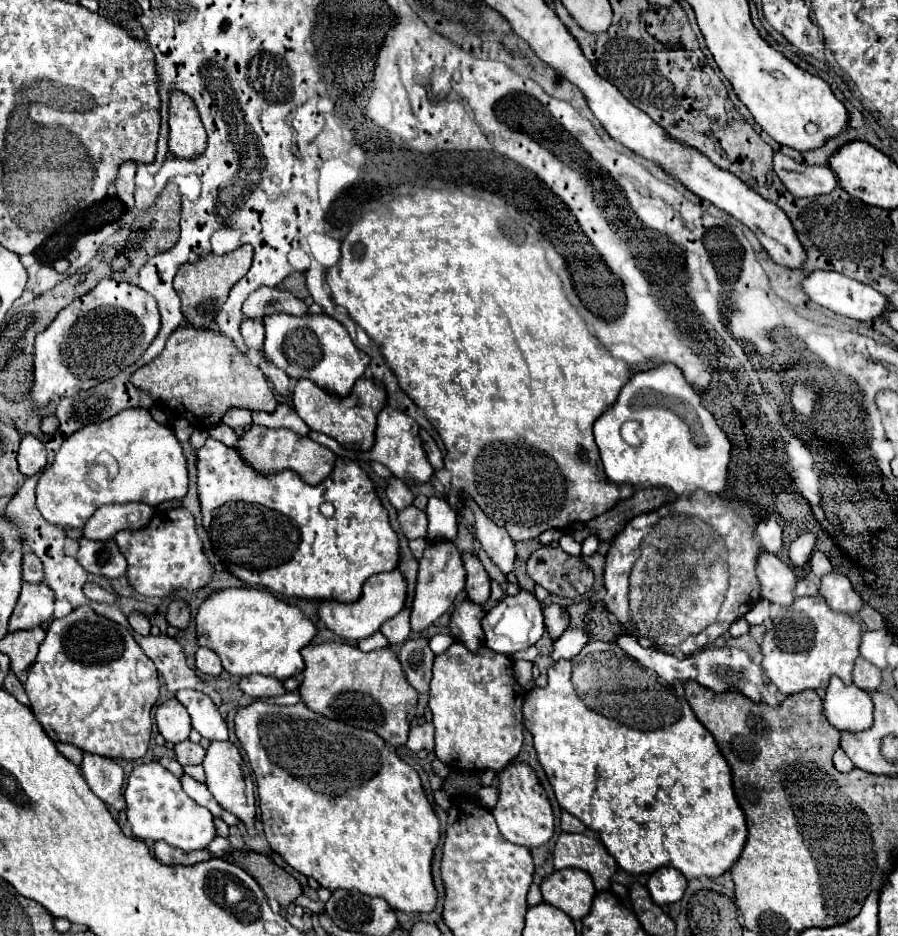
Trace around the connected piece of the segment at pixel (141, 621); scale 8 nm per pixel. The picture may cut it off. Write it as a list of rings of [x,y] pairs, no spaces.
[[[132,612],[130,616],[128,616],[128,622],[130,622],[130,626],[132,626],[132,630],[134,632],[138,632],[138,634],[150,634],[150,620],[142,614],[142,612]]]

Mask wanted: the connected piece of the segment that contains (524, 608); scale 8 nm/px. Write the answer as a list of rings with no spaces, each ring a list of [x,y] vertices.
[[[520,588],[516,596],[502,598],[490,612],[486,612],[486,616],[482,618],[482,630],[486,636],[484,640],[486,646],[492,648],[494,652],[502,652],[510,656],[514,652],[526,650],[528,646],[536,644],[546,630],[544,616],[542,616],[542,604],[530,590]]]

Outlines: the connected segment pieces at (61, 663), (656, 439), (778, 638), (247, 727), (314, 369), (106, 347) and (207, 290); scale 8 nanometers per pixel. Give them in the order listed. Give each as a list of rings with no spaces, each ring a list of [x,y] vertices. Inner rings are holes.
[[[80,606],[68,616],[50,622],[24,688],[30,698],[30,710],[54,742],[68,742],[82,752],[112,760],[136,760],[146,754],[152,730],[150,710],[158,700],[160,688],[156,666],[136,644],[130,630],[96,614],[90,606]]]
[[[662,364],[634,374],[622,386],[616,402],[594,422],[594,436],[600,448],[604,474],[614,484],[666,486],[676,496],[694,494],[696,490],[720,494],[726,488],[732,444],[674,364]],[[674,410],[684,410],[684,418]],[[626,420],[638,420],[642,424],[638,432],[642,440],[640,446],[628,446],[622,440],[620,426]]]
[[[822,596],[794,598],[794,602],[786,608],[782,608],[778,612],[778,616],[772,620],[772,628],[766,630],[764,640],[760,644],[764,676],[786,696],[808,690],[808,688],[812,688],[812,690],[826,688],[828,680],[832,676],[838,676],[844,684],[852,684],[852,668],[854,668],[854,660],[858,658],[860,638],[862,638],[860,624],[848,614],[832,612]]]
[[[252,702],[250,706],[238,708],[236,718],[236,736],[242,744],[242,748],[248,754],[250,766],[256,776],[258,784],[258,800],[260,800],[260,814],[264,822],[264,832],[266,840],[272,846],[274,852],[278,852],[292,868],[302,872],[304,876],[312,876],[320,886],[328,888],[330,892],[336,888],[344,890],[358,890],[368,896],[378,896],[384,898],[394,910],[400,912],[432,912],[436,906],[436,890],[432,884],[432,874],[430,874],[430,862],[432,862],[432,852],[440,840],[440,824],[438,818],[426,800],[426,794],[422,790],[420,778],[414,768],[410,768],[406,762],[398,758],[398,754],[388,748],[388,744],[376,736],[374,732],[352,728],[348,724],[342,724],[338,720],[330,720],[326,716],[320,716],[306,708],[304,702],[298,702],[294,706],[276,706],[276,704],[264,704],[264,702]]]
[[[304,314],[304,316],[264,316],[266,340],[264,340],[264,356],[270,364],[284,370],[290,378],[312,380],[322,390],[334,396],[348,396],[358,378],[362,378],[366,366],[370,364],[370,356],[354,346],[346,328],[324,314]]]
[[[102,280],[94,290],[90,290],[86,296],[78,298],[60,314],[54,318],[54,322],[40,334],[36,334],[36,346],[34,346],[34,388],[30,392],[32,400],[38,406],[46,406],[56,396],[74,396],[80,390],[88,390],[104,380],[114,378],[120,370],[132,366],[152,344],[152,340],[160,332],[160,310],[158,304],[148,292],[144,292],[140,286],[134,286],[130,282],[118,282],[118,280]]]
[[[244,244],[240,248],[236,248],[230,254],[224,256],[214,256],[208,254],[204,258],[200,258],[194,264],[184,264],[176,278],[174,278],[174,290],[178,292],[180,300],[182,300],[182,314],[186,318],[186,322],[194,328],[210,328],[210,324],[216,320],[216,314],[220,310],[220,304],[228,298],[228,292],[232,290],[232,286],[246,276],[246,272],[252,266],[252,246]]]

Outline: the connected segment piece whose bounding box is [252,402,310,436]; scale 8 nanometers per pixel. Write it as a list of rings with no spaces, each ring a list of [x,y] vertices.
[[[278,402],[274,412],[252,412],[252,420],[254,420],[254,424],[266,426],[266,428],[272,428],[272,430],[288,428],[288,430],[300,434],[300,436],[308,436],[308,432],[310,432],[306,422],[286,402]]]

